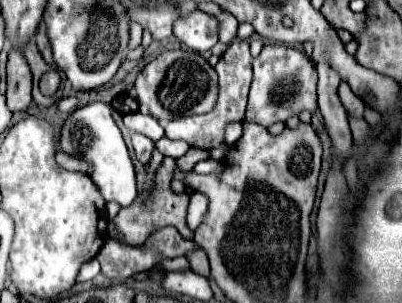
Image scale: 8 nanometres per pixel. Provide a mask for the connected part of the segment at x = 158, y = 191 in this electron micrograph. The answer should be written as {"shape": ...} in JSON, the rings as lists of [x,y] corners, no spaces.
{"shape":[[[164,158],[162,166],[158,168],[156,172],[156,184],[150,192],[150,196],[146,198],[146,202],[134,202],[126,208],[122,208],[112,222],[114,230],[118,232],[120,236],[120,242],[122,244],[128,244],[128,246],[142,246],[142,242],[146,242],[146,238],[150,236],[150,230],[158,230],[158,226],[174,226],[178,228],[178,232],[184,236],[184,238],[192,238],[194,232],[186,226],[186,214],[188,214],[188,204],[190,204],[190,196],[186,192],[182,194],[176,194],[172,188],[170,188],[170,182],[172,182],[172,174],[176,170],[176,160],[172,158]]]}

